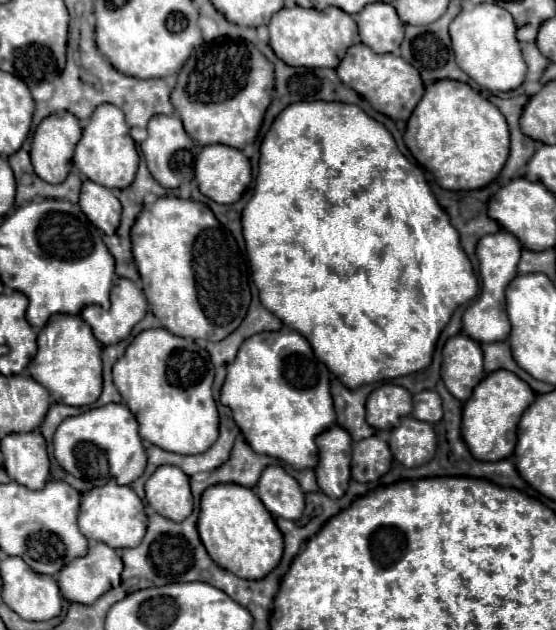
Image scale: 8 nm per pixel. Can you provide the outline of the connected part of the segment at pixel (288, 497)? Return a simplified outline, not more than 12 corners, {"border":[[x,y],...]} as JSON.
{"border":[[269,465],[257,495],[275,517],[299,519],[305,493],[283,467]]}

